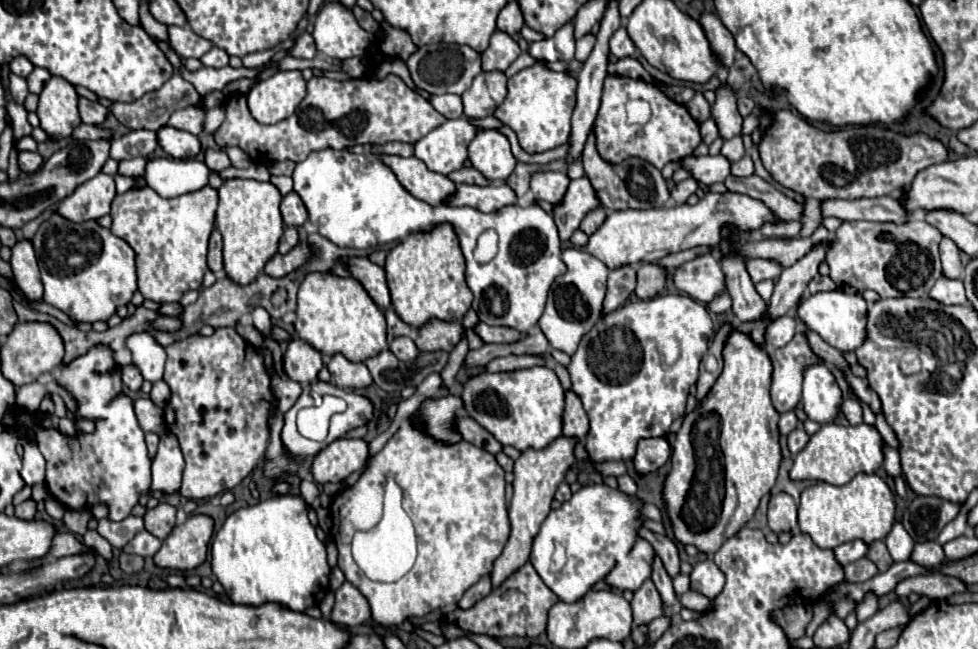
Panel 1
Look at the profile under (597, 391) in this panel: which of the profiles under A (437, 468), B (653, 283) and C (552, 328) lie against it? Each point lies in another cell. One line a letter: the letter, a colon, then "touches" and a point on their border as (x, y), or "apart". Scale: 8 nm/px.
A: apart
B: touches (650, 298)
C: touches (585, 334)

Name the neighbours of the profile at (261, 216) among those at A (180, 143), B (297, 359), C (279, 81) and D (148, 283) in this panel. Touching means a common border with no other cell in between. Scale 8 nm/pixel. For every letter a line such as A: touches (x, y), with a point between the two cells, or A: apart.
A: apart
B: apart
C: apart
D: touches (216, 209)

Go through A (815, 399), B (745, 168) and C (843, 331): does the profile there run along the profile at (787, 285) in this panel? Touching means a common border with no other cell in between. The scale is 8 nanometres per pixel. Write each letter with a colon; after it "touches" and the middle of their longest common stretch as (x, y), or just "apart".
A: apart
B: apart
C: touches (798, 302)

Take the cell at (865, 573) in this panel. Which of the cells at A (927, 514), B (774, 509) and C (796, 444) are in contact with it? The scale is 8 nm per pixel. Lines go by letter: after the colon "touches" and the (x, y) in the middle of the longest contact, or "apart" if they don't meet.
A: apart
B: apart
C: apart

